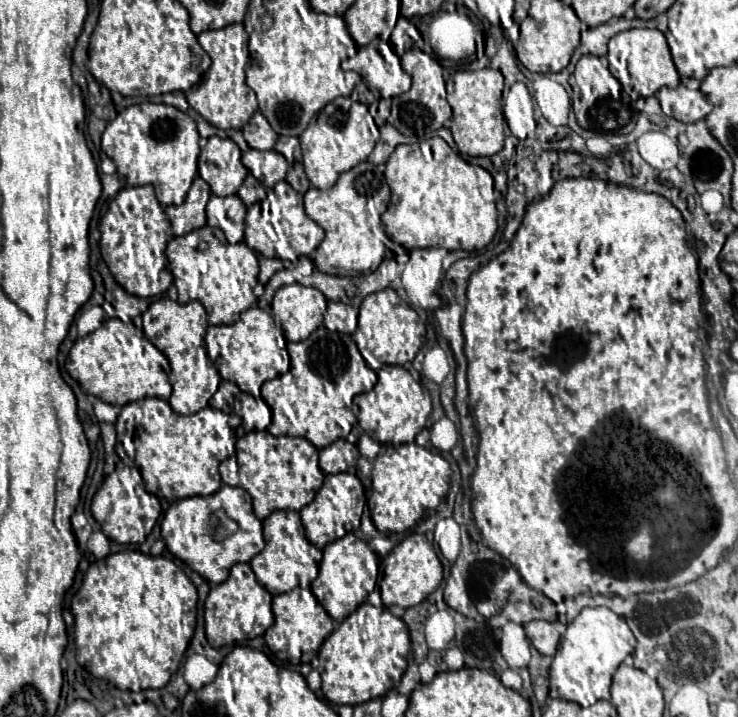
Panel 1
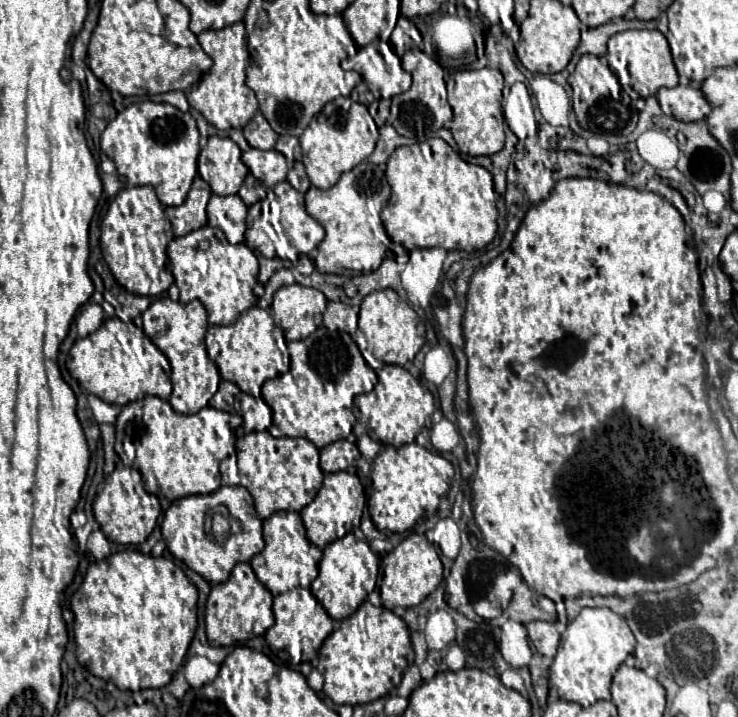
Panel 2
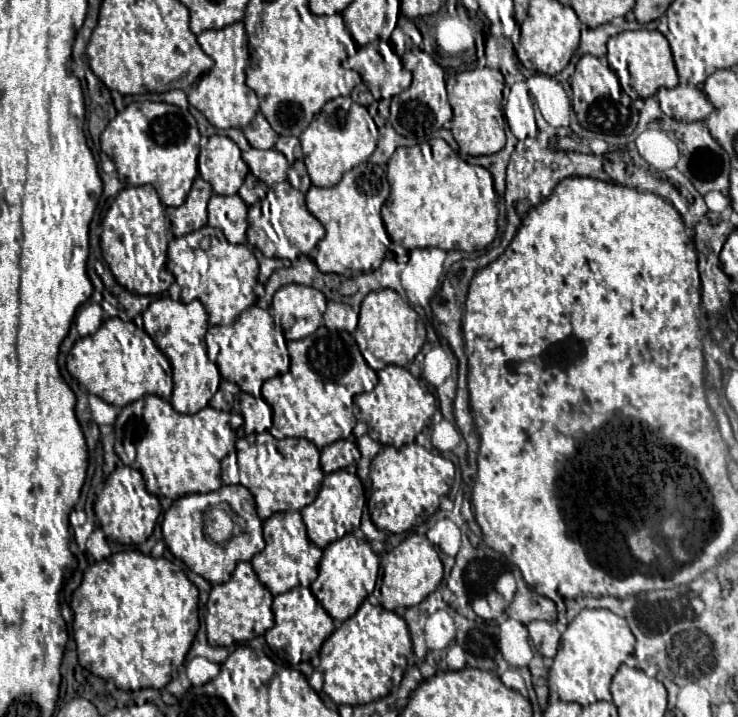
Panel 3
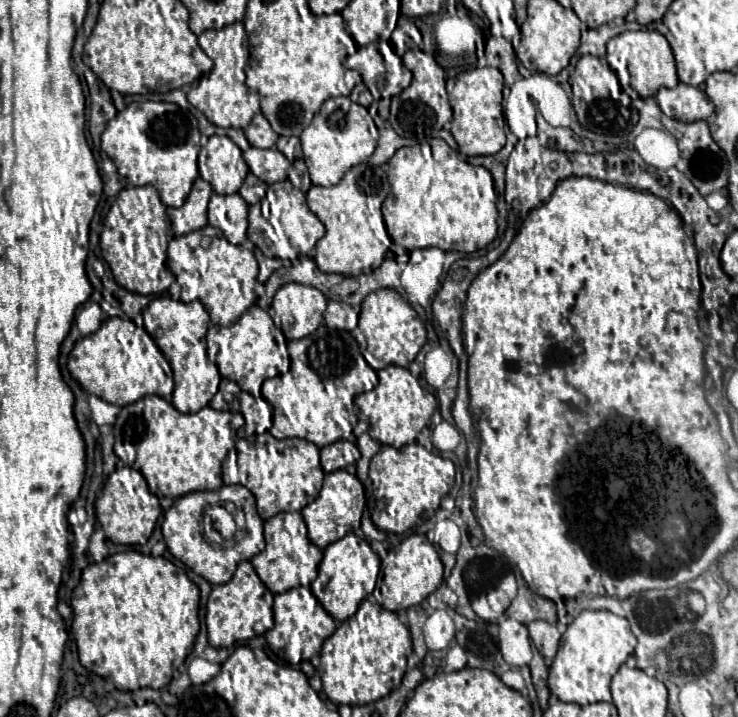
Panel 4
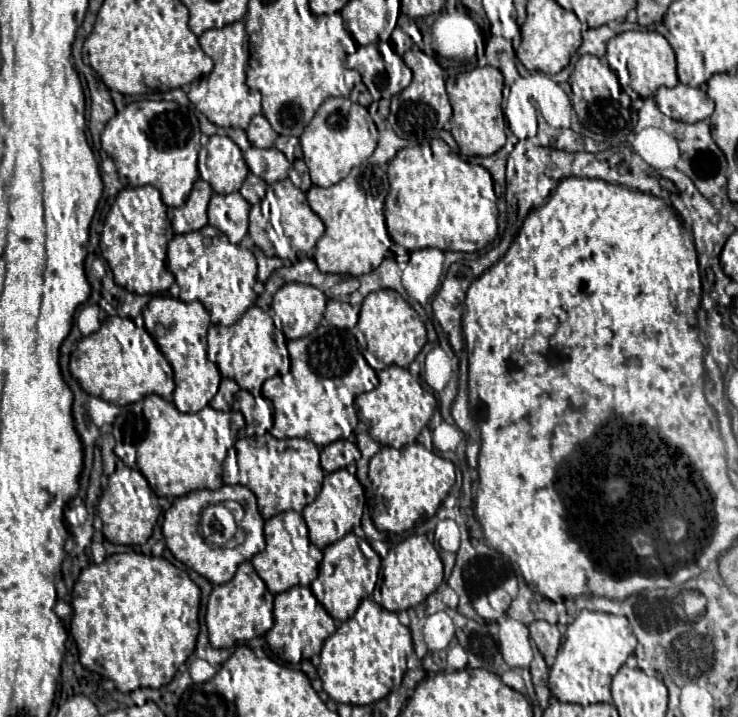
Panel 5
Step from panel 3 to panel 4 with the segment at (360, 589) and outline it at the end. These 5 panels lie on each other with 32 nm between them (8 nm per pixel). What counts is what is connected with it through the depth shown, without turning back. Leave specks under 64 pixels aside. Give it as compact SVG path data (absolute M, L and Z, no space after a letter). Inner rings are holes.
M348 534L336 542L332 542L324 550L324 558L320 562L318 578L312 582L312 594L320 600L320 604L326 608L326 612L336 620L348 620L354 616L360 602L375 589L378 574L381 569L381 559L370 548L370 544L364 538L358 538L354 534Z

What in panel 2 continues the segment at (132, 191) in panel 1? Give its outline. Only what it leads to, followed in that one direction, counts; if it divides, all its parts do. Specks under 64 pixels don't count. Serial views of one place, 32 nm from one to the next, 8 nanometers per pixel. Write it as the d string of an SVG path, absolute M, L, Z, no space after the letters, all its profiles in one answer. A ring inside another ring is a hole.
M152 186L122 188L110 204L102 220L100 248L102 257L116 282L128 292L140 296L158 296L174 283L174 276L167 268L168 236L165 234L167 219L160 200Z

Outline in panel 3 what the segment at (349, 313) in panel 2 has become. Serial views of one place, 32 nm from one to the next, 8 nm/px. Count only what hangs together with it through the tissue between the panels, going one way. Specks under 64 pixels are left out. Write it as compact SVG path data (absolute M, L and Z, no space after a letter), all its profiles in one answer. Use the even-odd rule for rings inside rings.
M328 302L324 312L324 324L330 330L353 333L358 325L358 313L344 302Z

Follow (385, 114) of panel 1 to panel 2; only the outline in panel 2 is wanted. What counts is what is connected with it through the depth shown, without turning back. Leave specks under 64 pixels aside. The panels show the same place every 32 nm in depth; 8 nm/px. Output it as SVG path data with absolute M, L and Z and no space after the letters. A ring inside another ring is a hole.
M380 99L377 100L379 102L378 105L378 113L373 119L378 127L383 126L386 123L387 118L390 115L390 100Z

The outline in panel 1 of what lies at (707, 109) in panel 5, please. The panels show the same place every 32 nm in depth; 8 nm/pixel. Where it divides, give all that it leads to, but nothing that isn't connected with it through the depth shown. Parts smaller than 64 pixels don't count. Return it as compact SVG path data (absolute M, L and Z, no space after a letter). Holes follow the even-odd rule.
M684 84L676 88L660 88L656 98L662 110L670 110L670 114L680 122L698 122L712 110L712 104L700 90L690 90Z

